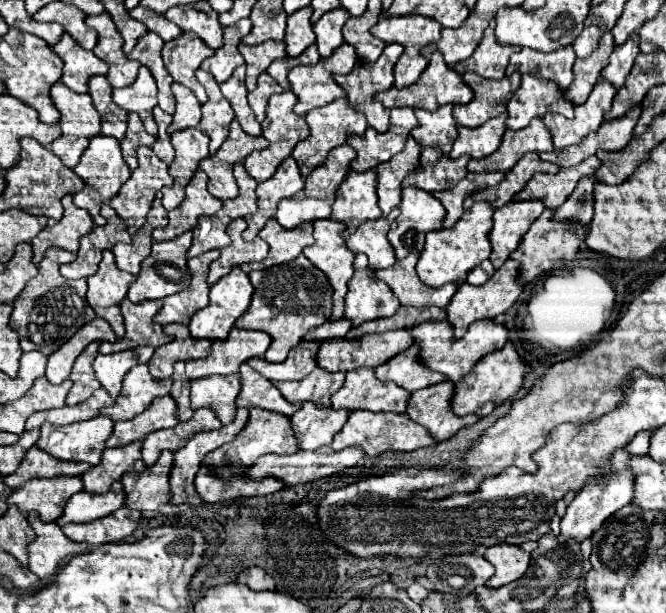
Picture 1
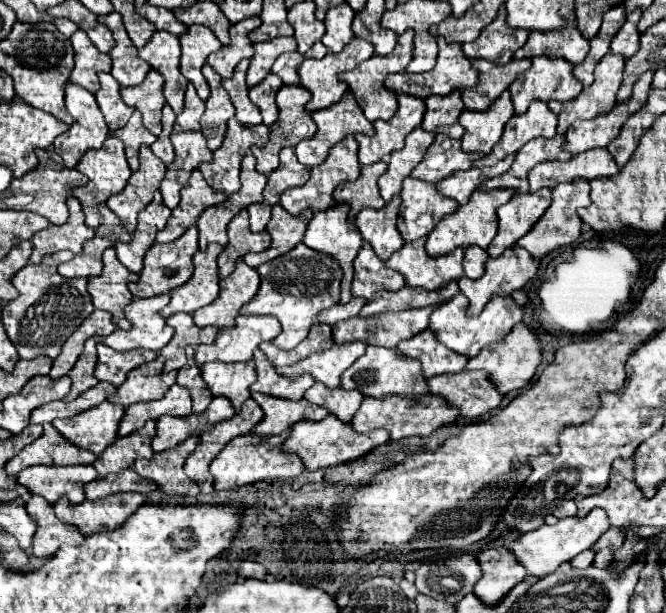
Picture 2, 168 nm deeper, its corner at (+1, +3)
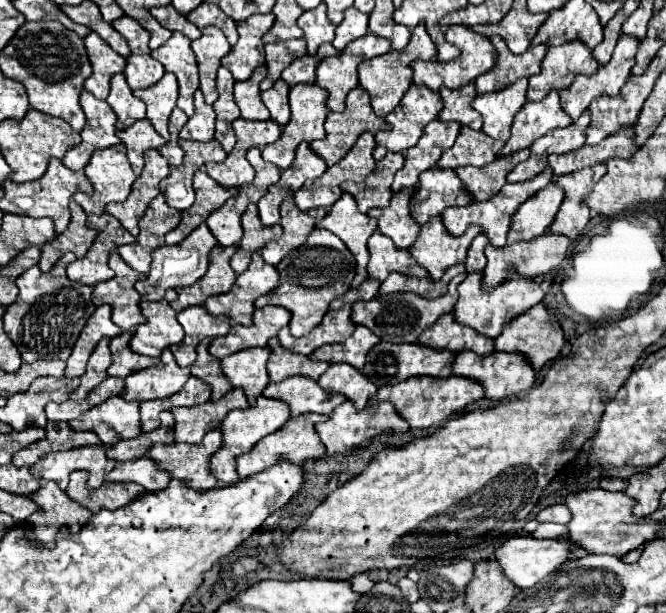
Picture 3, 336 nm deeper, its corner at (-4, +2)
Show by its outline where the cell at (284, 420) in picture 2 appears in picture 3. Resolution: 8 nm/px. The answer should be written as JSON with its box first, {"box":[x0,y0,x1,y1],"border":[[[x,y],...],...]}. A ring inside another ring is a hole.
{"box":[263,376,347,416],"border":[[[291,376],[283,382],[269,384],[263,390],[263,396],[287,402],[291,408],[291,416],[301,416],[307,412],[331,414],[335,406],[347,400],[345,394],[333,394],[331,390],[323,390],[317,380],[307,376]]]}

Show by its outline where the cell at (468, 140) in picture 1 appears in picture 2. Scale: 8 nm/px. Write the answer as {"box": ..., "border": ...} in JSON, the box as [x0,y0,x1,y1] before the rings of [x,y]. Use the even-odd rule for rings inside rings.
{"box":[460,91,514,153],"border":[[[504,91],[490,109],[484,113],[474,113],[474,111],[464,111],[460,115],[460,125],[466,129],[462,137],[462,149],[466,153],[490,153],[490,149],[498,143],[506,121],[514,115],[510,93]]]}

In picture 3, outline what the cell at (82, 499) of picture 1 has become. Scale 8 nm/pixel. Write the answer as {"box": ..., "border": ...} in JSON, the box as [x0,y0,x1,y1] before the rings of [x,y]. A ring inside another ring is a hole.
{"box":[105,458,171,492],"border":[[[137,458],[133,462],[119,462],[115,470],[111,470],[105,482],[135,482],[141,484],[147,492],[163,490],[169,484],[171,476],[161,470],[151,458]]]}

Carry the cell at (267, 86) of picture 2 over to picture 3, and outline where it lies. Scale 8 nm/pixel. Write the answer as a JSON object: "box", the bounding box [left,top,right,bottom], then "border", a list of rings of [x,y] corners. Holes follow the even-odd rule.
{"box":[261,80,289,126],"border":[[[279,80],[271,90],[261,92],[261,98],[271,112],[271,120],[275,120],[279,126],[285,126],[289,122],[289,84]]]}

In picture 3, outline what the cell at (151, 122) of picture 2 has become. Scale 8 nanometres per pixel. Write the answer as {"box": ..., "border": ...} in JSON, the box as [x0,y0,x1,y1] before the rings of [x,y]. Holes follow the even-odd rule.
{"box":[133,72,179,140],"border":[[[165,72],[165,76],[157,84],[143,88],[143,90],[133,90],[133,94],[147,104],[147,118],[151,120],[153,128],[165,140],[169,140],[167,122],[169,122],[169,116],[175,108],[177,96],[179,96],[179,86],[177,86],[175,74]]]}

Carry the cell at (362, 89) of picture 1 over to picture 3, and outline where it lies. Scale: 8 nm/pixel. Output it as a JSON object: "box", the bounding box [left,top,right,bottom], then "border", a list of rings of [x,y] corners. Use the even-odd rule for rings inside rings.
{"box":[359,22,437,116],"border":[[[419,22],[413,28],[413,36],[411,36],[411,42],[407,44],[407,48],[391,50],[387,54],[381,54],[381,56],[369,58],[367,62],[361,62],[359,64],[359,84],[371,94],[371,106],[373,106],[375,114],[387,116],[391,110],[395,110],[395,106],[399,104],[399,100],[403,98],[403,94],[407,92],[407,88],[411,84],[411,76],[413,76],[411,62],[413,60],[419,60],[419,58],[421,60],[433,60],[435,56],[437,56],[437,46],[429,38],[425,24]]]}

